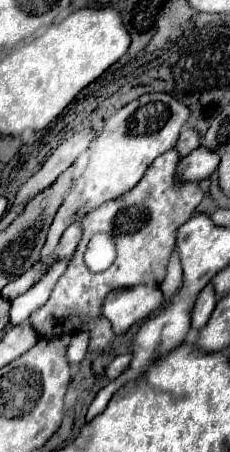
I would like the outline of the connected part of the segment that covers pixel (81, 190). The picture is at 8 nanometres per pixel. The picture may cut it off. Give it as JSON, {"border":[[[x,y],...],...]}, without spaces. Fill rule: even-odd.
{"border":[[[166,93],[142,95],[140,99],[128,103],[118,113],[114,113],[104,123],[102,133],[92,143],[94,149],[86,171],[74,181],[70,195],[66,195],[66,201],[58,209],[48,231],[46,245],[42,247],[40,261],[44,263],[52,257],[54,247],[58,245],[62,233],[70,223],[74,223],[78,217],[84,217],[92,209],[100,207],[104,201],[116,199],[122,193],[130,191],[144,177],[152,161],[176,145],[180,129],[188,121],[188,117],[190,117],[190,109]]]}

